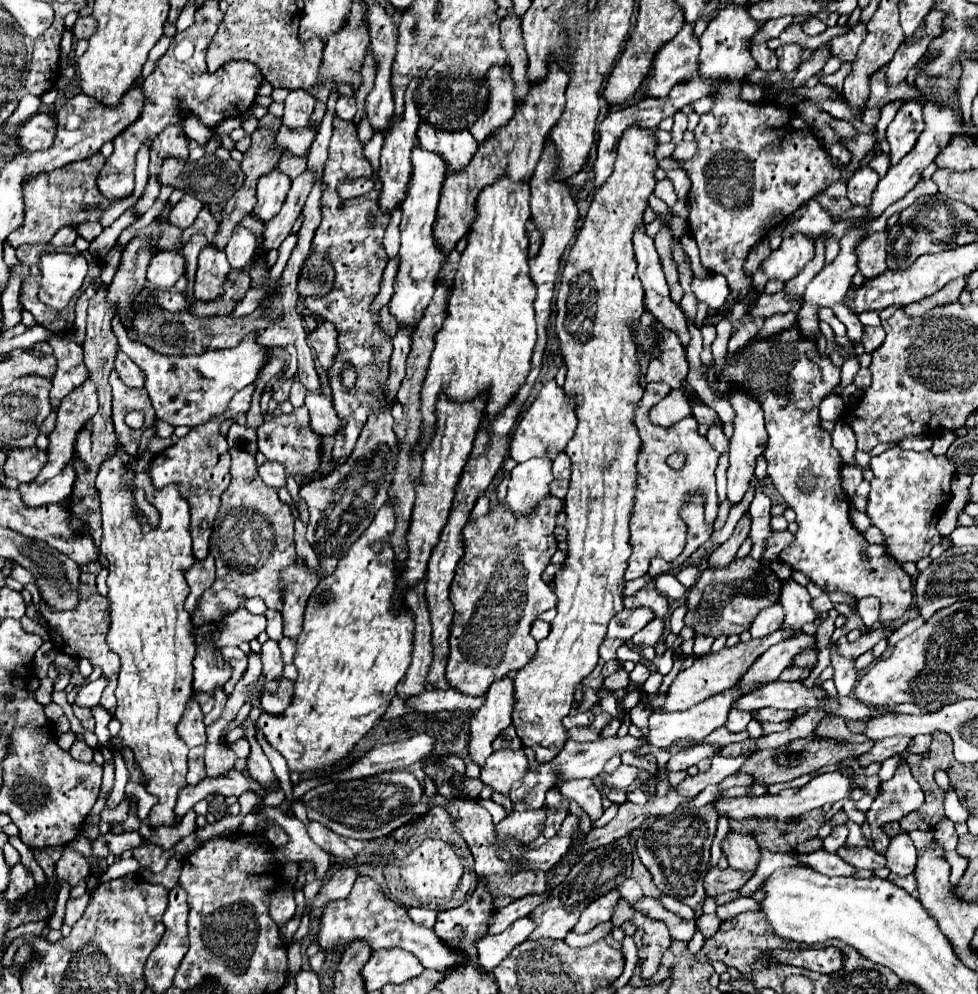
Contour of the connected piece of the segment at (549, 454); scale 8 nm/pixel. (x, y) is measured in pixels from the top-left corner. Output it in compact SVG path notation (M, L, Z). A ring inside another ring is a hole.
M550 380L518 422L510 440L510 458L516 462L526 462L528 458L548 458L552 462L560 452L564 452L576 430L576 416L572 406L574 402L566 398L564 390L554 380Z

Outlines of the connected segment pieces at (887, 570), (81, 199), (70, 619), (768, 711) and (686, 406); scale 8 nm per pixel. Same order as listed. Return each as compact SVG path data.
M792 328L748 346L736 358L728 358L720 380L714 380L710 366L708 380L712 392L720 390L726 396L732 388L740 386L762 402L768 430L768 446L764 450L768 476L786 504L796 512L800 526L794 544L780 552L780 562L804 572L824 592L840 590L856 598L876 596L882 602L878 620L898 620L912 604L912 578L886 558L882 546L866 542L852 526L850 498L840 486L842 458L832 446L830 434L818 426L818 406L840 382L840 370L822 370L822 358L816 352L814 340L802 338Z
M96 152L88 160L76 161L50 173L42 172L24 180L24 224L8 236L8 242L16 248L20 244L44 244L50 242L63 226L80 226L88 220L98 222L104 210L116 202L102 196L102 192L96 188L96 176L102 170L102 164L104 156L102 152Z
M86 564L82 566L82 574L80 574L80 604L74 610L68 612L52 612L50 608L46 608L44 604L40 604L40 612L48 622L48 632L50 638L54 642L54 646L58 650L64 650L66 654L74 656L74 658L88 658L92 662L94 668L102 668L102 676L108 680L108 688L102 692L102 700L100 706L104 710L110 712L110 716L114 716L116 710L116 698L114 698L114 688L116 688L116 676L118 676L118 654L114 654L108 644L106 644L106 634L108 634L108 600L104 596L98 594L96 590L96 576L100 572L100 564Z
M762 708L762 710L754 712L754 718L758 722L782 722L792 716L794 716L792 710L776 710L776 708Z
M670 390L670 394L660 400L656 404L656 408L652 408L652 422L654 424L660 424L660 426L672 426L676 420L684 420L692 416L692 408L690 408L690 402L684 400L684 392L680 390Z

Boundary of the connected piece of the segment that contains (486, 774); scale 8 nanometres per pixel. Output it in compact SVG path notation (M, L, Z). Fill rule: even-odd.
M500 750L492 752L486 760L480 780L494 792L508 794L510 786L524 778L524 772L528 772L528 758L522 750Z

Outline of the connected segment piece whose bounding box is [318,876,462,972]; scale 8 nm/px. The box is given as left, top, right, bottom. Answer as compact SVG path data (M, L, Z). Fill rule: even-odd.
M358 876L350 896L344 900L328 902L324 908L324 914L320 916L320 928L318 928L320 948L340 956L342 952L338 952L338 946L346 948L348 944L352 944L356 940L370 944L372 950L404 948L404 950L412 952L424 968L434 968L438 972L446 972L448 968L460 964L460 960L462 960L462 956L458 952L452 952L444 946L444 942L434 934L432 928L414 924L410 920L410 916L406 914L406 908L396 904L394 900L390 900L380 890L378 882L374 882L368 876Z

